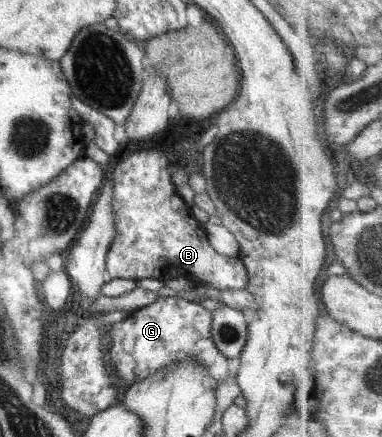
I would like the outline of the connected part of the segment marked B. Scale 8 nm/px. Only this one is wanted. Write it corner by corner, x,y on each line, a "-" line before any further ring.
143,150
125,154
115,166
113,174
113,217
115,238
108,247
106,271
111,279
157,278
166,281
184,276
196,286
213,286
219,291
247,289
247,269
241,259
223,256
210,245
204,227
192,213
188,204
179,196
171,182
169,162
159,150

